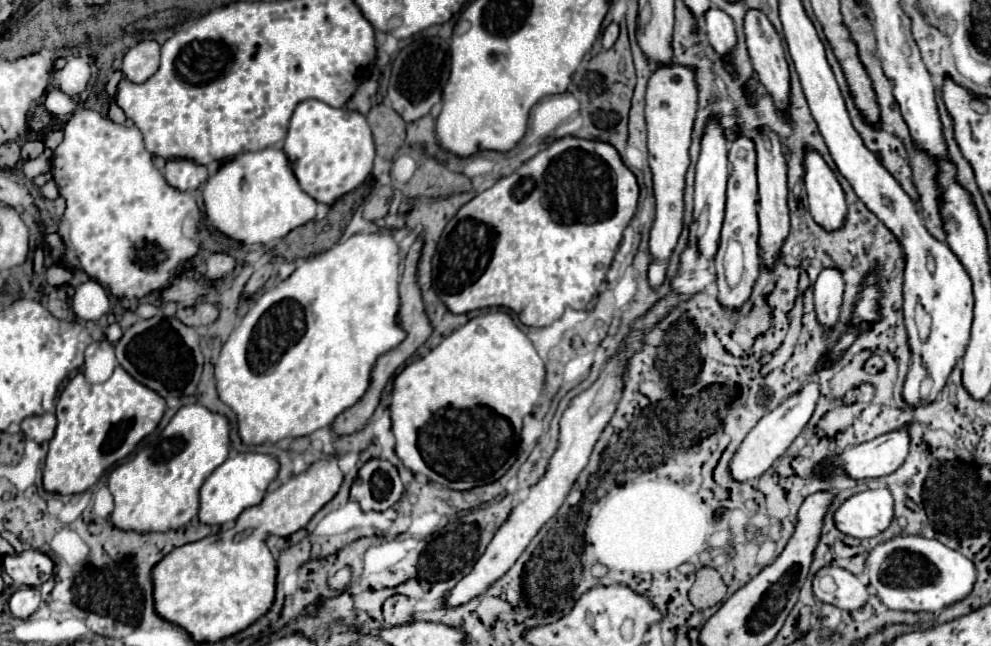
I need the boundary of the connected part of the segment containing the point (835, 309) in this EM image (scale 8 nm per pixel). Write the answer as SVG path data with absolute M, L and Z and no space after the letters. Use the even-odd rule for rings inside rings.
M825 268L815 286L815 314L827 332L831 332L839 320L839 308L843 298L843 276L835 268Z

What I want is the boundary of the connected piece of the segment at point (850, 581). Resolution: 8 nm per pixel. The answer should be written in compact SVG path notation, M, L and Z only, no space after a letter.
M827 566L817 572L813 578L813 592L817 600L841 610L861 608L869 600L867 586L863 586L857 576L837 566Z

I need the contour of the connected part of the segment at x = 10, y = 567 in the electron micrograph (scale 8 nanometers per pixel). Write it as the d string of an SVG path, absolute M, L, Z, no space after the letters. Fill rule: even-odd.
M27 550L23 554L7 556L3 560L3 566L5 566L5 572L17 584L39 586L51 578L55 564L47 554L41 554L37 550Z

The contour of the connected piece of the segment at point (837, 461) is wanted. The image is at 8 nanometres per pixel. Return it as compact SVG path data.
M909 428L881 434L869 442L847 448L831 462L823 462L819 472L831 466L843 466L851 478L879 478L895 472L909 454Z

